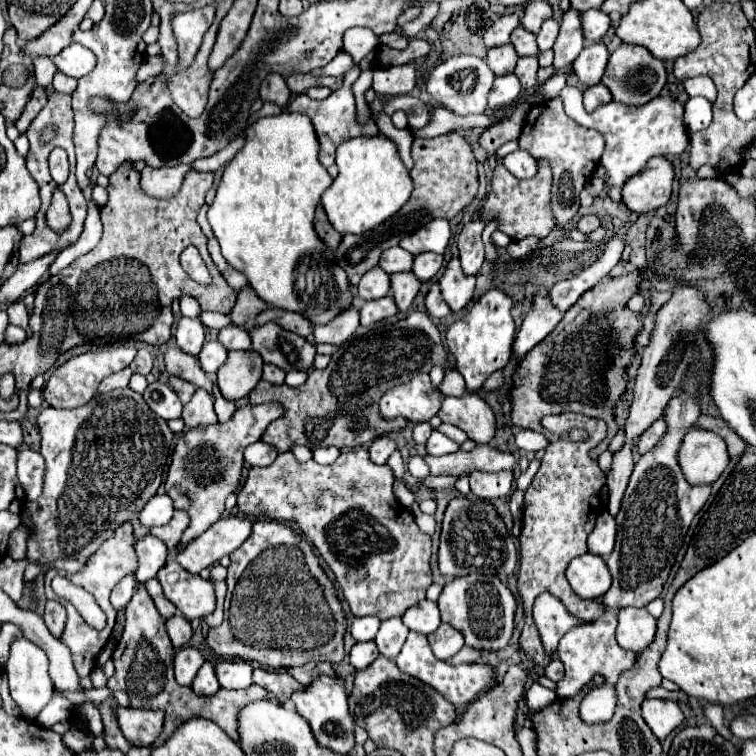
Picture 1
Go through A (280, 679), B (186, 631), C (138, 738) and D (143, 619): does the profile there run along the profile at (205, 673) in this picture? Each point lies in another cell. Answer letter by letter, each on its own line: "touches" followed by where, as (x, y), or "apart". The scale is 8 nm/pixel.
A: apart
B: apart
C: apart
D: touches (203, 694)

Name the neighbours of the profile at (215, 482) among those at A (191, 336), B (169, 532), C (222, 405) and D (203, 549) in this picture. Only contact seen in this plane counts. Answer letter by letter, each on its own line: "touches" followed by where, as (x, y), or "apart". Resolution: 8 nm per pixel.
A: apart
B: touches (187, 525)
C: touches (229, 419)
D: touches (201, 533)

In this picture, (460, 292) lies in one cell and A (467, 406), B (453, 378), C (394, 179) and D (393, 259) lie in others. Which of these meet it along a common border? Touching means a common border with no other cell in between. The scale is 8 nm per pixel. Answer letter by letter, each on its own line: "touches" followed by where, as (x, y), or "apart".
A: apart
B: apart
C: apart
D: apart

